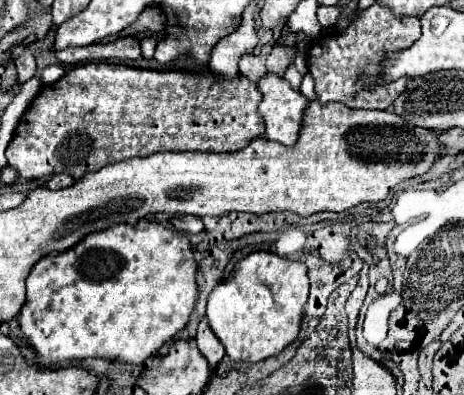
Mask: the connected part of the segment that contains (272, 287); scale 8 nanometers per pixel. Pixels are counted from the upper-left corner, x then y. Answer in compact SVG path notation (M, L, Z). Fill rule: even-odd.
M251 252L235 266L233 278L229 276L209 294L207 320L233 362L261 362L277 356L299 336L307 298L309 276L303 262Z

